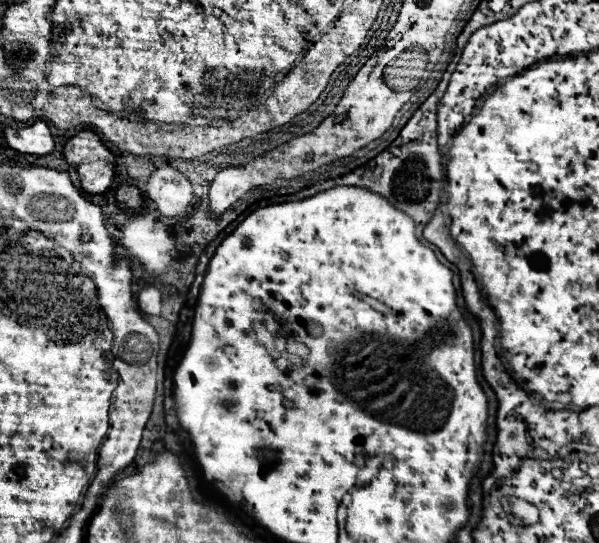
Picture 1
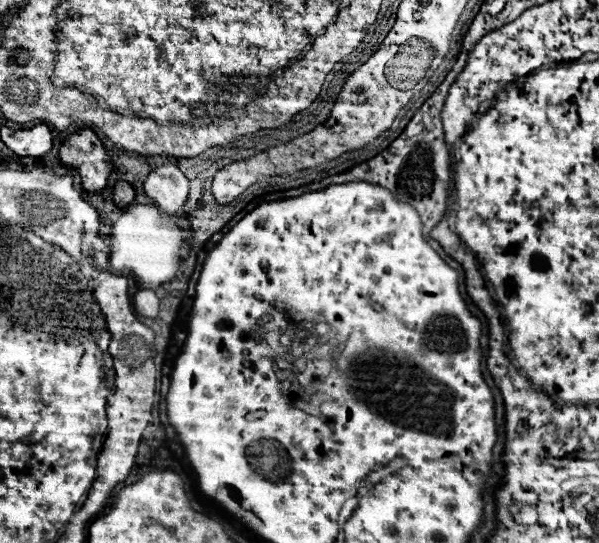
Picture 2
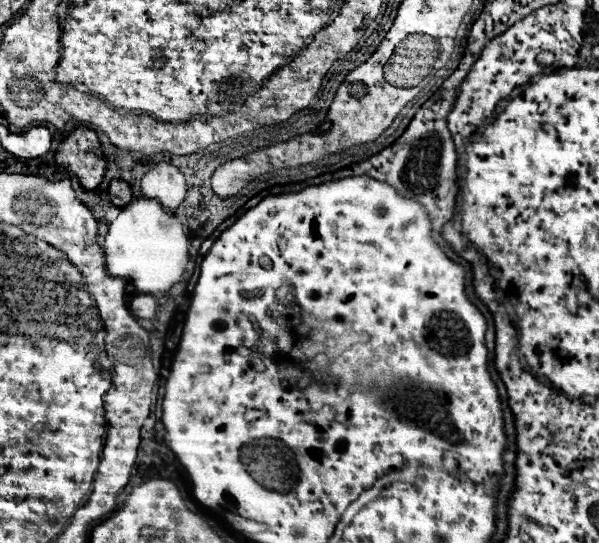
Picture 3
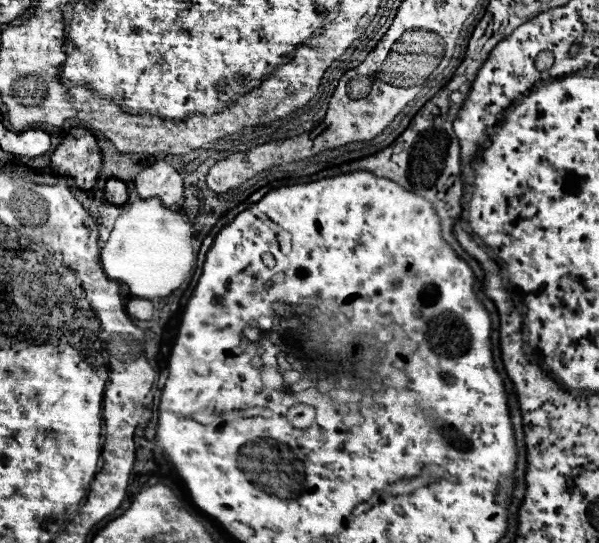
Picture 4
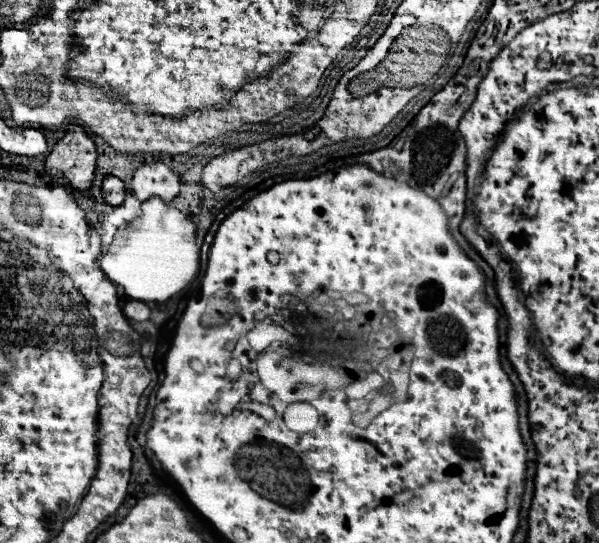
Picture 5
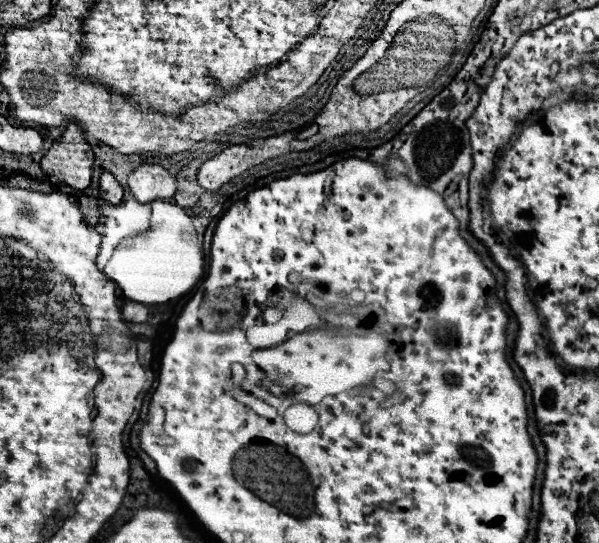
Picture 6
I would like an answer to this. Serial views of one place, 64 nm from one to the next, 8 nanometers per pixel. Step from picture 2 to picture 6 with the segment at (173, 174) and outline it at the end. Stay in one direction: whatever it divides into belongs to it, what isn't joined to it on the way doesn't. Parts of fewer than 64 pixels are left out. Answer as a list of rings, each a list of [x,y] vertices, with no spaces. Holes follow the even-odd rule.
[[[142,164],[130,174],[128,188],[142,204],[158,198],[168,200],[176,194],[176,178],[160,164]]]

